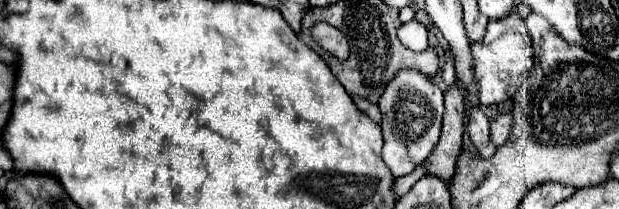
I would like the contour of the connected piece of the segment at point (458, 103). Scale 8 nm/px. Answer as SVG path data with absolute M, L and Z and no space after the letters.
M452 86L446 92L446 110L442 122L442 136L434 152L430 152L428 160L424 162L426 174L432 174L444 182L454 176L456 158L462 148L462 134L464 134L464 100L458 86Z

